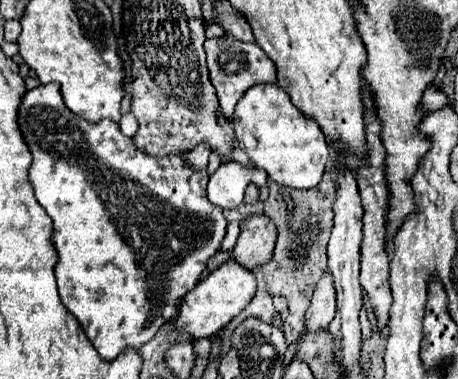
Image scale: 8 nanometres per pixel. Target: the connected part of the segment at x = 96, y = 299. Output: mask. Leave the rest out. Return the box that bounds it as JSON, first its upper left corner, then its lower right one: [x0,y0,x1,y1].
[18,84,228,360]

